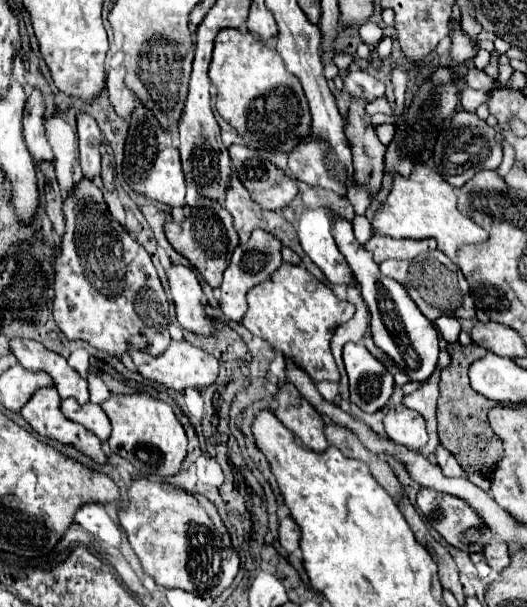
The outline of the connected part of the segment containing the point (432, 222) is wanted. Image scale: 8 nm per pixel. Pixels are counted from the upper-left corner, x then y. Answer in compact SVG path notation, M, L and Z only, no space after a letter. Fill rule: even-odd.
M415 164L411 174L405 178L401 174L393 176L393 186L387 200L379 206L373 218L373 232L387 234L393 238L435 238L439 250L455 260L455 252L461 244L479 244L487 240L487 232L477 226L471 218L457 210L455 190L431 168Z

